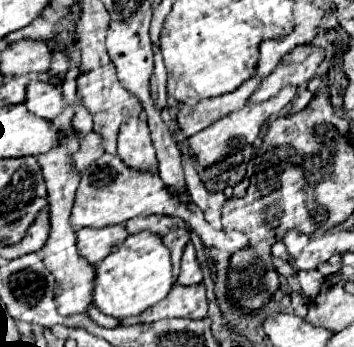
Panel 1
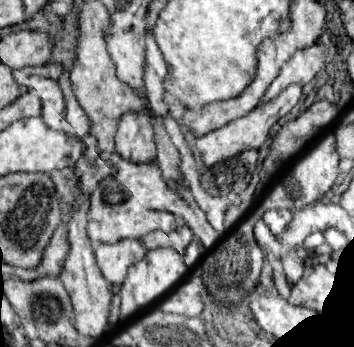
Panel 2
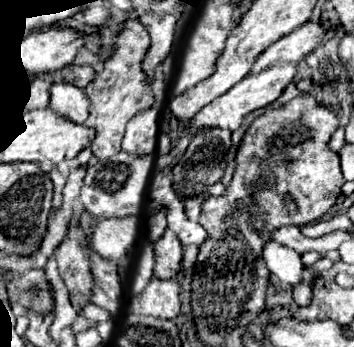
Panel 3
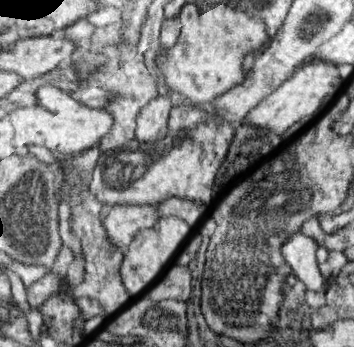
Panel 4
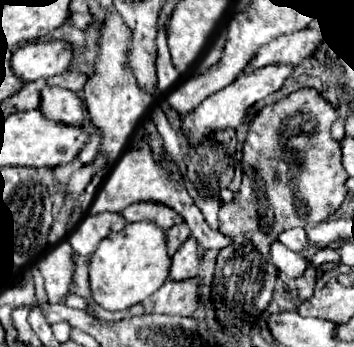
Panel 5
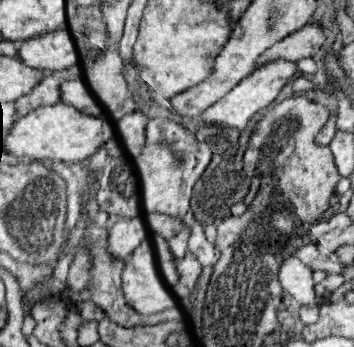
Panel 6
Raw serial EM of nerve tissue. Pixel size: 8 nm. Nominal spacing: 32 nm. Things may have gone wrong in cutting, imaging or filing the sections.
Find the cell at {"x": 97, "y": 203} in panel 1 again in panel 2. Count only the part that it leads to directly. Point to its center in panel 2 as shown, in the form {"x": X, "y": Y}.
{"x": 122, "y": 205}

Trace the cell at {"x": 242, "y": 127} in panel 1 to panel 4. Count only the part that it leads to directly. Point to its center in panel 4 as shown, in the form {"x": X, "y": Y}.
{"x": 301, "y": 95}

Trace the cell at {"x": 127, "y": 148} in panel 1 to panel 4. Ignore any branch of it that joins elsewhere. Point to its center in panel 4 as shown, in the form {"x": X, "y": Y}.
{"x": 152, "y": 126}

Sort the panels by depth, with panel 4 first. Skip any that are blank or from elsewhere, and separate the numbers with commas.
4, 6, 3, 5, 2, 1

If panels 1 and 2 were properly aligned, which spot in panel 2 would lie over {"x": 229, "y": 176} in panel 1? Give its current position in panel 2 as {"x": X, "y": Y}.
{"x": 234, "y": 180}

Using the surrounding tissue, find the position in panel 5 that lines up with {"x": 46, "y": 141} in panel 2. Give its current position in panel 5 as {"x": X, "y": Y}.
{"x": 40, "y": 134}

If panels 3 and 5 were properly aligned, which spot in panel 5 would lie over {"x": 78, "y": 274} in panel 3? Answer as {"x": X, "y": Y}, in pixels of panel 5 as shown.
{"x": 53, "y": 265}

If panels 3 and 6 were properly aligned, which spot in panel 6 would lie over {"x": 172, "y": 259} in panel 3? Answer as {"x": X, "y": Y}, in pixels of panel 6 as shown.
{"x": 190, "y": 278}

